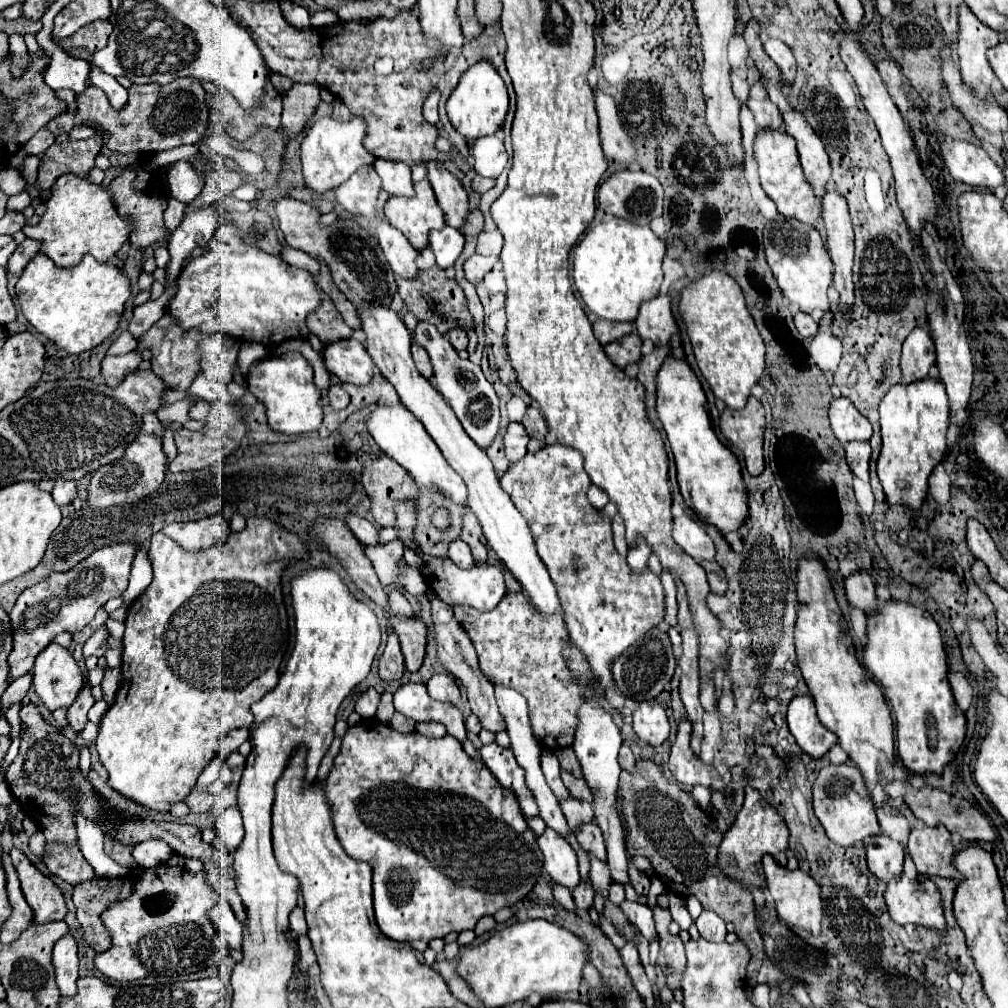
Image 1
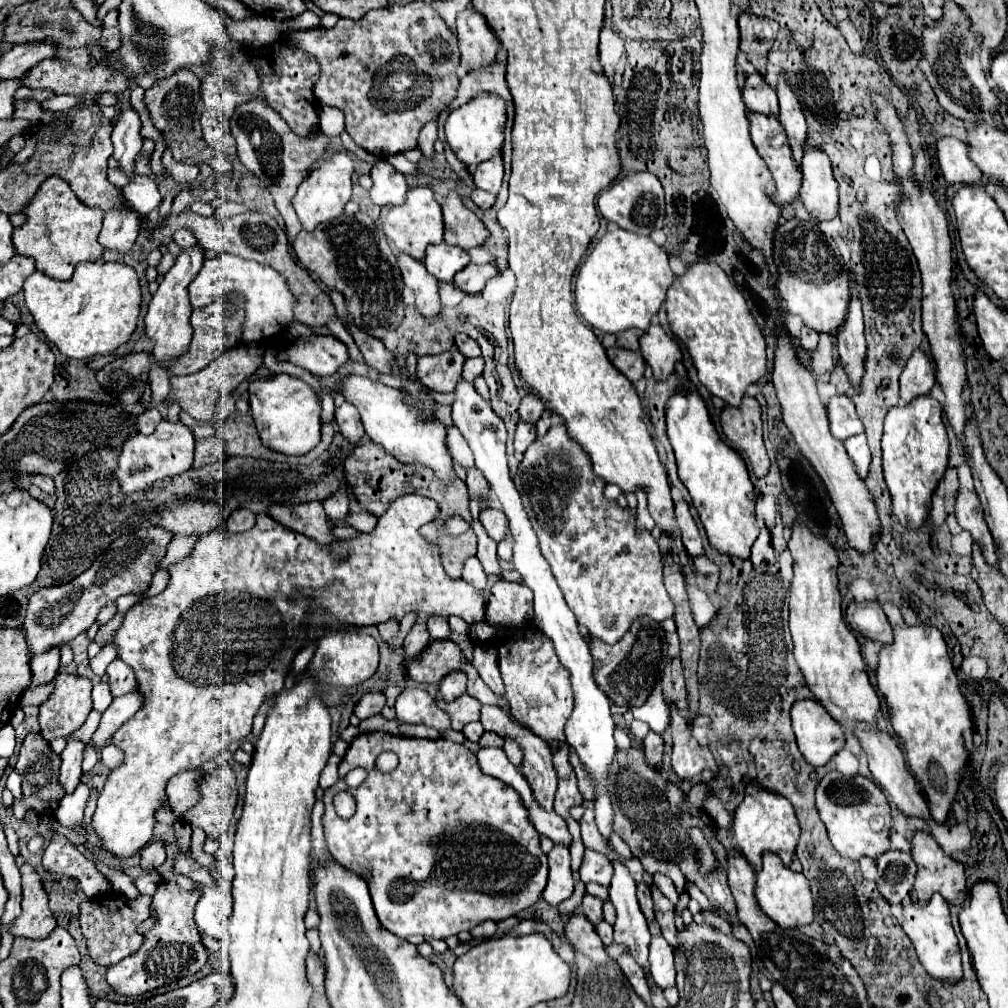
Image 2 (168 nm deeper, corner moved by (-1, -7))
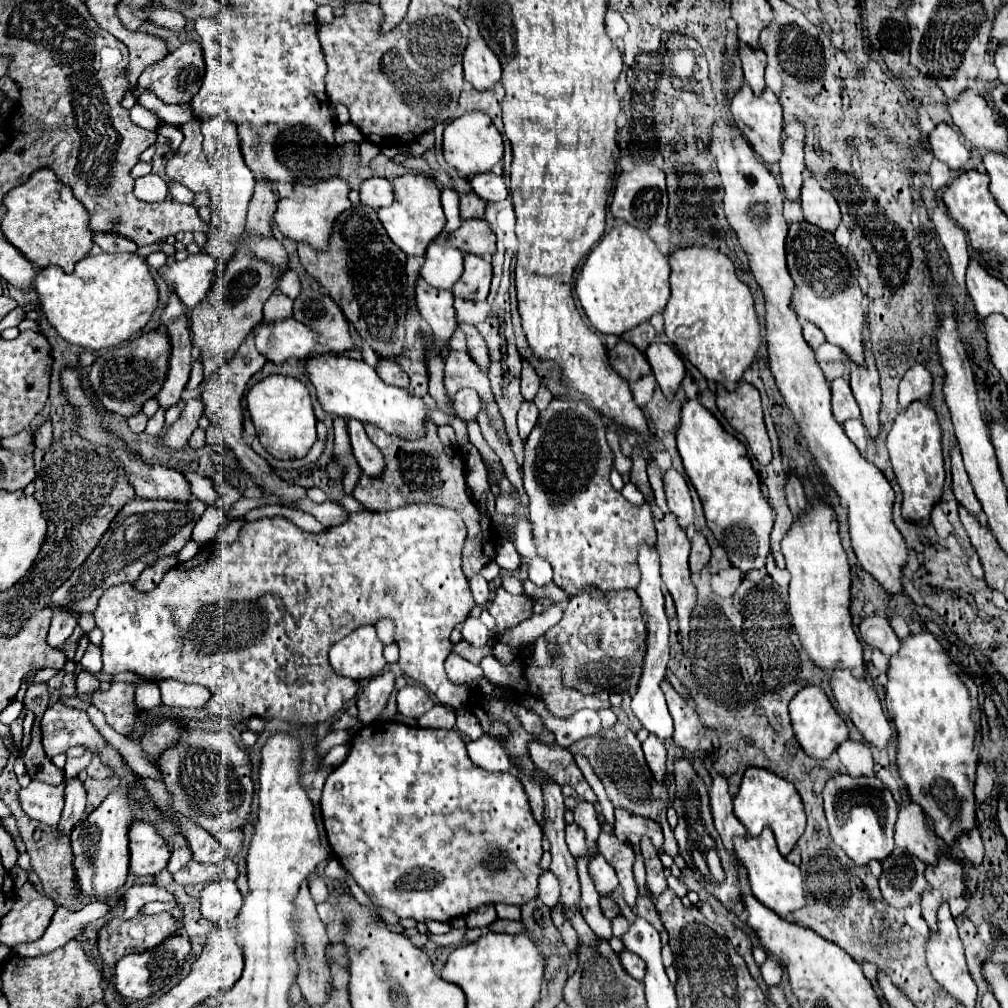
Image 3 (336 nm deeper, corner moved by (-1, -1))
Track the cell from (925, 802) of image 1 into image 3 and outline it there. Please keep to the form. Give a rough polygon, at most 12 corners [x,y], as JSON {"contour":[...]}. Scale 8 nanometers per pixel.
{"contour":[[830,674],[840,710],[872,746],[894,740],[868,674]]}

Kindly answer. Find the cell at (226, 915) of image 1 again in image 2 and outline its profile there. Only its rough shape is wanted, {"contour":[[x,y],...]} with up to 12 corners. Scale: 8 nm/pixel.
{"contour":[[204,888],[196,904],[198,930],[230,940],[232,896],[222,888]]}

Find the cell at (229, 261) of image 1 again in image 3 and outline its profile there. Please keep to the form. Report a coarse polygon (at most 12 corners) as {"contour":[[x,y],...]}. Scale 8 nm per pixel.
{"contour":[[206,252],[170,262],[162,280],[188,308],[208,294],[218,260]]}

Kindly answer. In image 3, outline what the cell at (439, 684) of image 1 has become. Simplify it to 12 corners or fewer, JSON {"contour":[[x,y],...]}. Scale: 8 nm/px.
{"contour":[[462,656],[446,658],[446,674],[454,684],[484,678],[482,668]]}

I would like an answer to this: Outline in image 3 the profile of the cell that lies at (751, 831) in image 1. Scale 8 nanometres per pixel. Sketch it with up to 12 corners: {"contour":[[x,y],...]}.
{"contour":[[748,768],[734,814],[750,836],[774,830],[784,856],[806,828],[800,794],[766,768]]}

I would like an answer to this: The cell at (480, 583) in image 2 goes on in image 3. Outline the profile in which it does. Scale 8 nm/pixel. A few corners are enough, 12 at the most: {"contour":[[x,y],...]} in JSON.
{"contour":[[480,574],[470,578],[476,606],[490,598],[488,582]]}

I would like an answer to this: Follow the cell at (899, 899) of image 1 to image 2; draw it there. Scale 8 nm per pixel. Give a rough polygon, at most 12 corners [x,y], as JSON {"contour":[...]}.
{"contour":[[940,894],[902,904],[900,926],[928,974],[962,978]]}

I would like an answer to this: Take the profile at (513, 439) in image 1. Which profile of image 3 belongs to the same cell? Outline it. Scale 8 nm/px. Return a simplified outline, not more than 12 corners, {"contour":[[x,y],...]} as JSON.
{"contour":[[522,402],[518,430],[522,440],[536,426],[536,404]]}

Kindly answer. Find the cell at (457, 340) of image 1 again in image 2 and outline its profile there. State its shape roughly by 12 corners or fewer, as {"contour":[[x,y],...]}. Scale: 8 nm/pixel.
{"contour":[[456,334],[456,348],[466,356],[480,356],[480,346],[466,334]]}

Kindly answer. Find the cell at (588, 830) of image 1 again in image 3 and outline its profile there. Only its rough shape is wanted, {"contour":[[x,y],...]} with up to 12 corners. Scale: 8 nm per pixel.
{"contour":[[600,854],[590,860],[588,874],[602,896],[618,886],[614,868]]}

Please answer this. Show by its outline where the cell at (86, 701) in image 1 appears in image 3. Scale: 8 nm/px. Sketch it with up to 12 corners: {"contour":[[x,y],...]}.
{"contour":[[68,780],[60,834],[70,834],[86,808],[82,782]]}

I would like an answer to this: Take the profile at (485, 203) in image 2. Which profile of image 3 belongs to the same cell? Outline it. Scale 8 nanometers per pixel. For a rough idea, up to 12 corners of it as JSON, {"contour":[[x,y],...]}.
{"contour":[[476,194],[460,196],[460,218],[482,218],[484,200]]}

